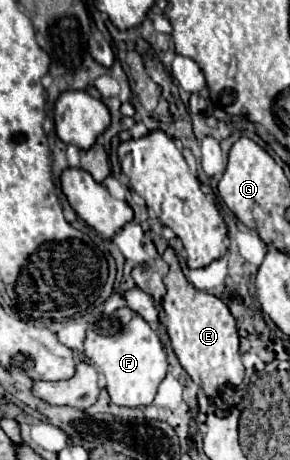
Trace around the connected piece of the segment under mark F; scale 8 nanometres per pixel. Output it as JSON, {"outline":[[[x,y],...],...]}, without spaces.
{"outline":[[[128,307],[118,309],[112,315],[88,325],[84,353],[92,359],[94,367],[104,377],[110,399],[122,407],[150,405],[168,367],[166,353],[162,349],[158,335],[138,313],[134,313]]]}

